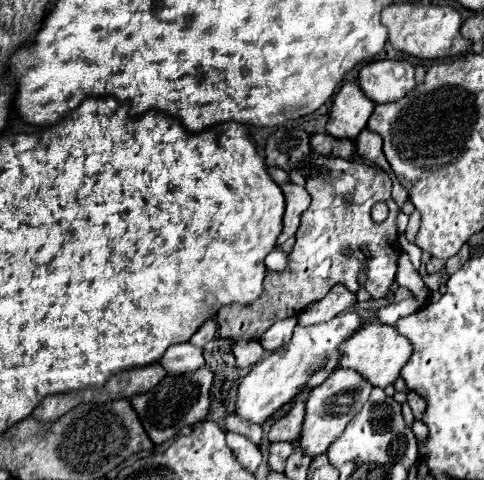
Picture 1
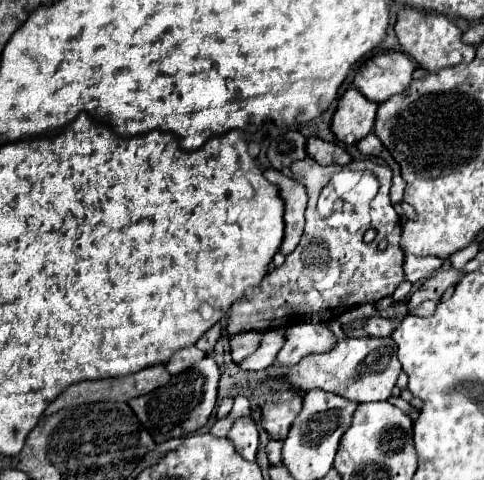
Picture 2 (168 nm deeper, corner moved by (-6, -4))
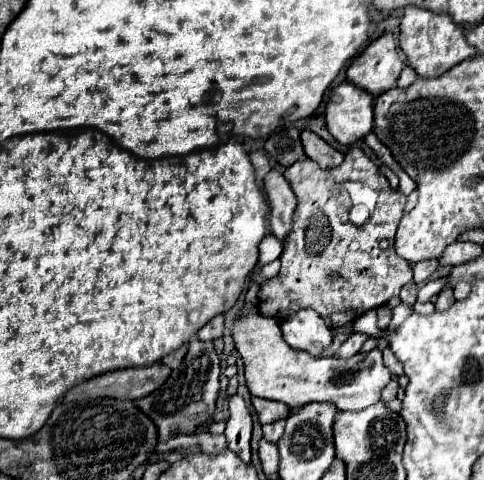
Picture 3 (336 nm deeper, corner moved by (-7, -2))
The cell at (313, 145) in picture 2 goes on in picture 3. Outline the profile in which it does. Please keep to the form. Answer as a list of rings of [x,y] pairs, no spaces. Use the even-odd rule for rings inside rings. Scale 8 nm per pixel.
[[[301,131],[301,141],[303,141],[305,155],[309,159],[313,159],[315,163],[319,163],[319,167],[323,167],[323,169],[337,167],[343,161],[343,155],[337,149],[333,149],[331,145],[327,145],[313,131]]]

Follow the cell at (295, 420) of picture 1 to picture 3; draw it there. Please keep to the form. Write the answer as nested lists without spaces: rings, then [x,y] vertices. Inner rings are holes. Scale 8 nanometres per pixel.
[[[251,397],[251,403],[259,415],[259,421],[261,425],[265,423],[273,423],[281,417],[287,417],[291,413],[289,407],[285,407],[285,403],[279,403],[279,401],[269,401],[269,399],[261,399],[261,397]]]

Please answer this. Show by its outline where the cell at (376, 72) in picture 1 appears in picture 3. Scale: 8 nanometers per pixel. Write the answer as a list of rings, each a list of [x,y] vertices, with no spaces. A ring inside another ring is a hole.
[[[383,33],[381,37],[371,41],[349,65],[347,79],[377,97],[383,91],[395,87],[401,69],[403,57],[397,49],[397,43],[391,33]]]

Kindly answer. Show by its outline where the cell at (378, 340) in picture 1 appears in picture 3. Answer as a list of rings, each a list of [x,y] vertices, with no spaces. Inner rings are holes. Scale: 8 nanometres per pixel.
[[[251,281],[245,295],[245,305],[237,315],[237,323],[233,327],[235,349],[243,359],[245,381],[255,397],[267,397],[271,401],[281,401],[291,411],[307,405],[307,403],[335,403],[339,411],[361,411],[379,401],[383,387],[389,383],[391,373],[383,365],[383,357],[379,349],[369,353],[357,353],[351,359],[335,359],[335,357],[313,357],[305,351],[291,349],[279,329],[279,321],[271,317],[263,317],[259,313],[260,285]]]

